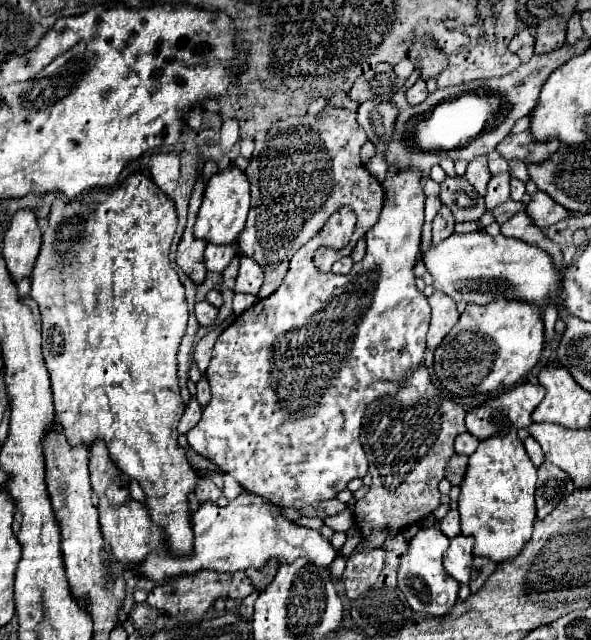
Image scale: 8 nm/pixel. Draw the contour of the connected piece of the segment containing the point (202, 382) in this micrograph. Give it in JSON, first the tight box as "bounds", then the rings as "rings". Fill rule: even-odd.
{"bounds":[196,374,210,406],"rings":[[[202,374],[202,378],[198,380],[198,384],[196,384],[196,398],[198,398],[198,402],[204,406],[206,402],[208,402],[208,398],[210,398],[210,384],[208,384],[208,378],[206,378],[206,374]]]}

